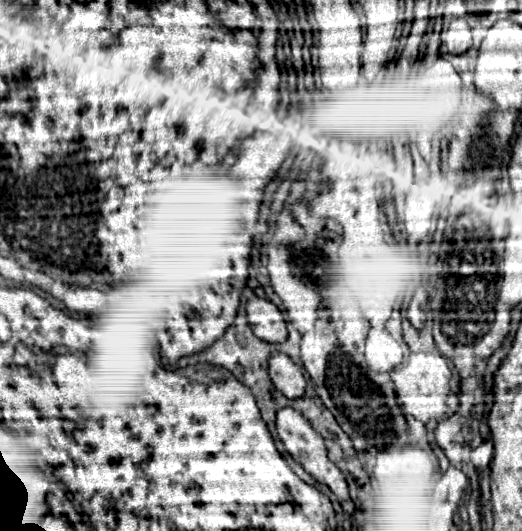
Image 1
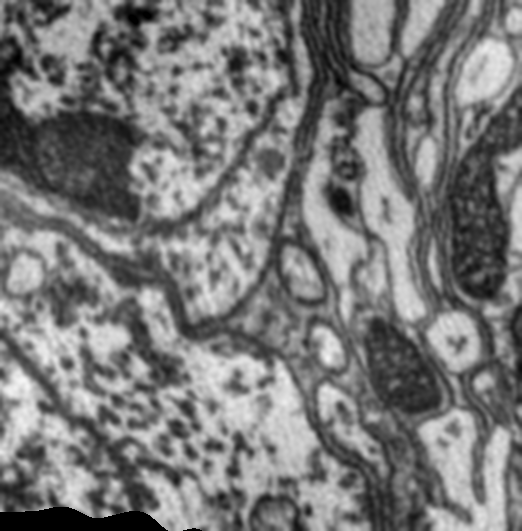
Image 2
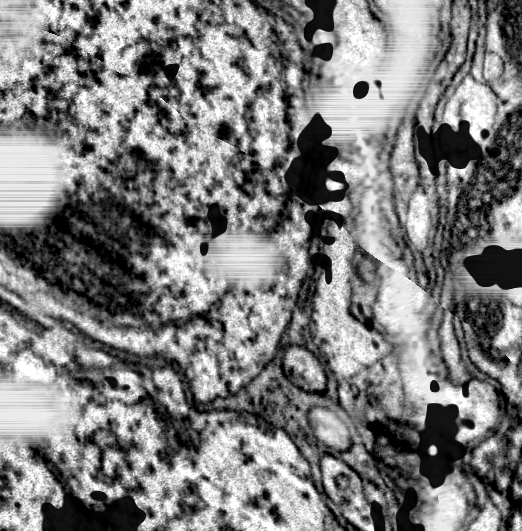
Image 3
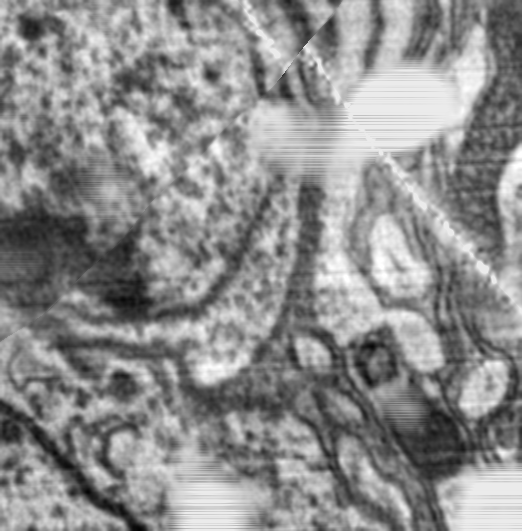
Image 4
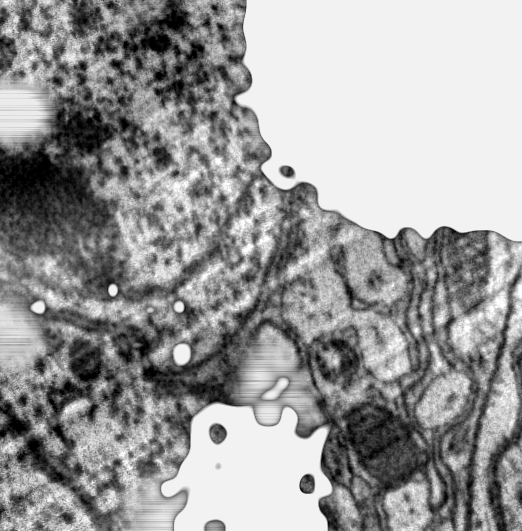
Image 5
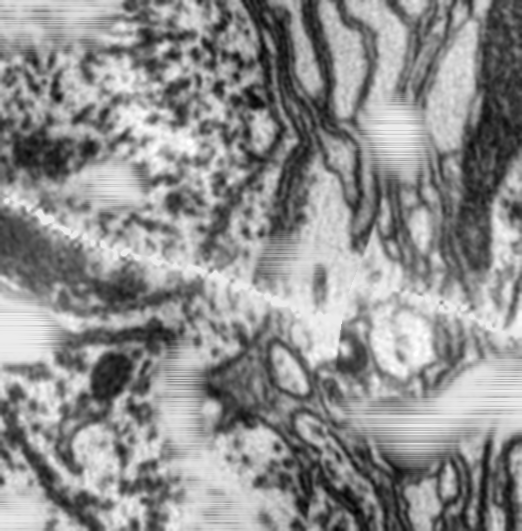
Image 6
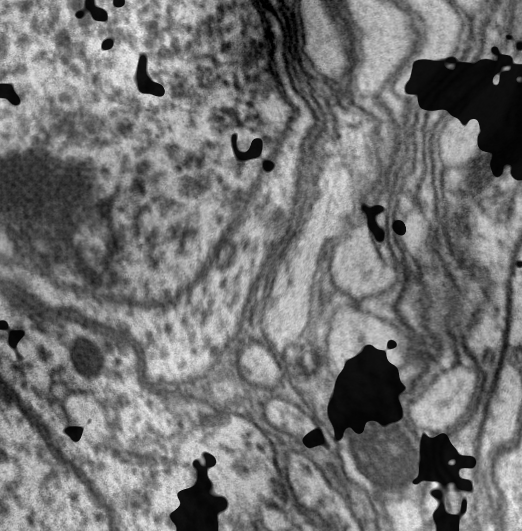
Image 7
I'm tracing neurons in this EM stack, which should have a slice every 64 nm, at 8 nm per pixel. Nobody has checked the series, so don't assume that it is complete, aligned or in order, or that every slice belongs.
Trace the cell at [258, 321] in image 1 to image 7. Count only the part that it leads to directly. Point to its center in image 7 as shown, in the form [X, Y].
[257, 366]

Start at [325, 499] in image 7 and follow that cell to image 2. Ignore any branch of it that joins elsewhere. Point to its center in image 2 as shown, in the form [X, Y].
[337, 411]

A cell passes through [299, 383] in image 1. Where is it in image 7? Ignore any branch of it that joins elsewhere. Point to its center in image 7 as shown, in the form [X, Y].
[284, 416]

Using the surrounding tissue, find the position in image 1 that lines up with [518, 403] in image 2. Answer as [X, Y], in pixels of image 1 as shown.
[476, 451]

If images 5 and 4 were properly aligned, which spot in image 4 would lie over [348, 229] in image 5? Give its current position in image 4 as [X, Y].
[371, 230]

